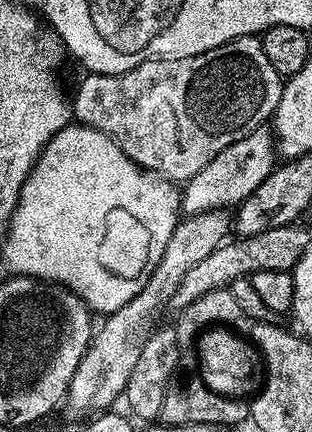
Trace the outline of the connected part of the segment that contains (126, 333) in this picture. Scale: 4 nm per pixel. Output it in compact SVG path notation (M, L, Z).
M227 210L207 211L197 215L187 215L176 223L170 240L166 243L158 265L151 271L146 285L118 309L114 314L103 320L104 324L95 328L92 342L88 344L86 353L74 369L74 377L68 386L66 407L72 411L92 411L104 413L117 398L123 396L125 385L128 384L130 373L141 353L141 345L147 338L150 323L158 311L171 302L186 273L195 267L196 263L208 257L210 253L223 244L232 229L232 219Z

